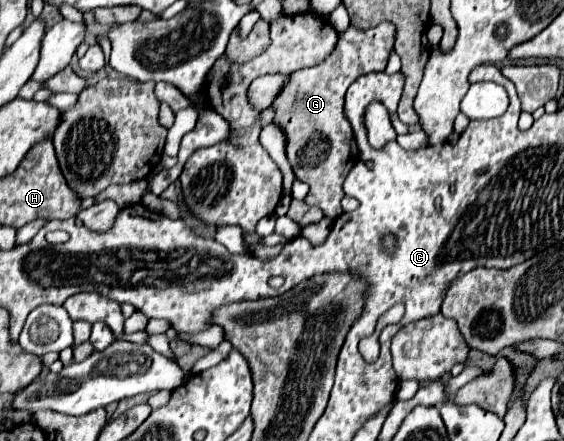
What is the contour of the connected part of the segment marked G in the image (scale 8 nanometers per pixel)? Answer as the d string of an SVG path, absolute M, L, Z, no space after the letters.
M389 21L371 29L349 25L339 33L337 47L331 51L331 55L319 65L295 71L291 81L273 103L277 111L275 123L281 125L287 135L287 159L293 173L311 189L305 203L317 205L329 219L337 219L343 213L343 181L351 167L359 161L355 135L349 119L343 113L345 93L361 75L385 70L394 43L395 25Z

